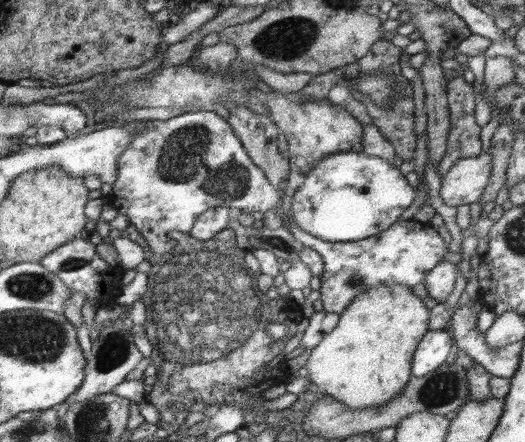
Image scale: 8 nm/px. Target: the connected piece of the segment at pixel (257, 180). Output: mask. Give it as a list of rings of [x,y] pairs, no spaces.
[[[215,111],[185,112],[168,120],[136,120],[124,122],[123,128],[138,130],[133,142],[118,161],[118,176],[108,195],[108,202],[117,212],[127,215],[131,225],[147,239],[151,253],[161,255],[177,245],[170,239],[171,231],[190,234],[199,215],[209,209],[227,207],[230,210],[267,212],[281,205],[281,192],[267,179],[266,172],[251,159],[242,140],[234,133],[230,121]]]

